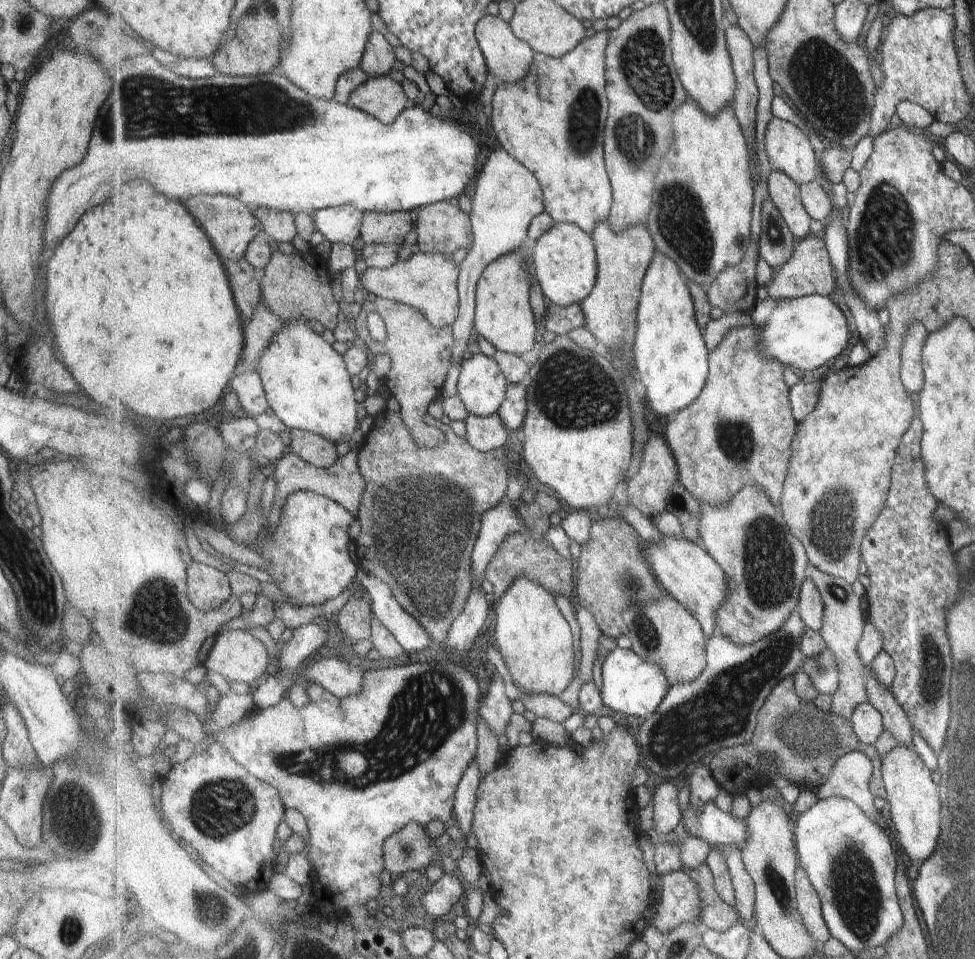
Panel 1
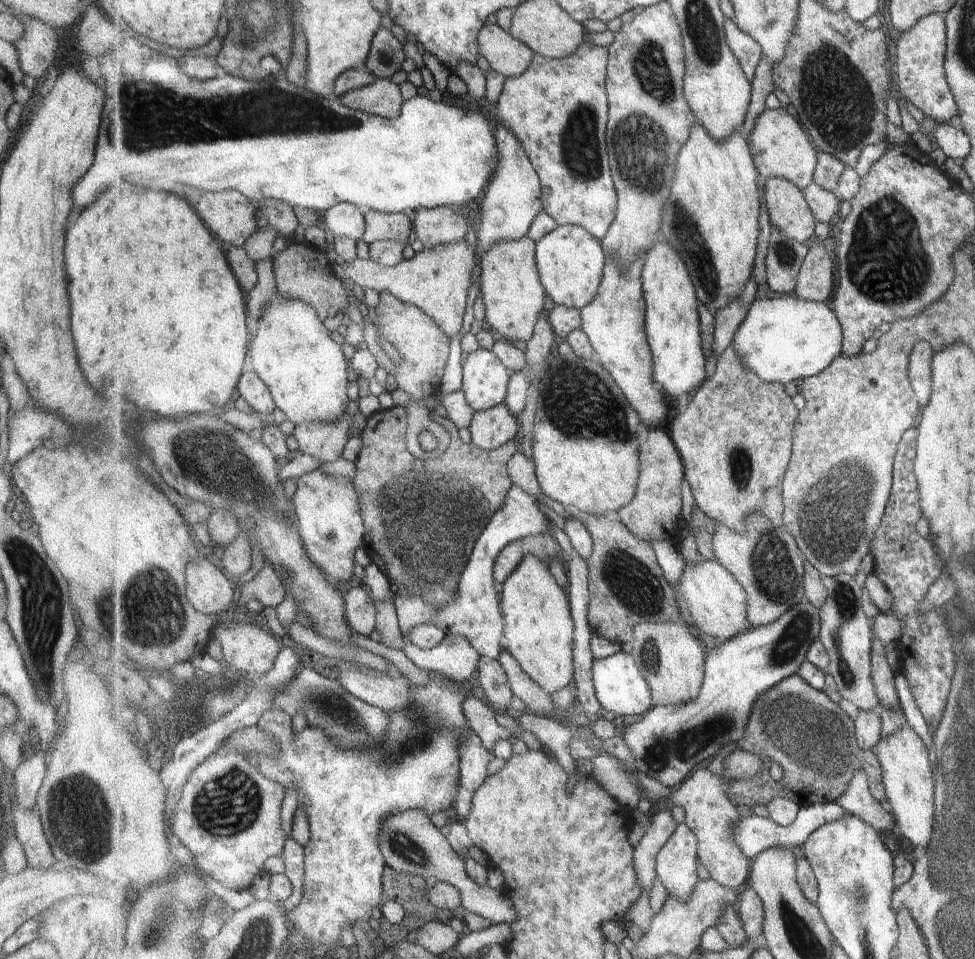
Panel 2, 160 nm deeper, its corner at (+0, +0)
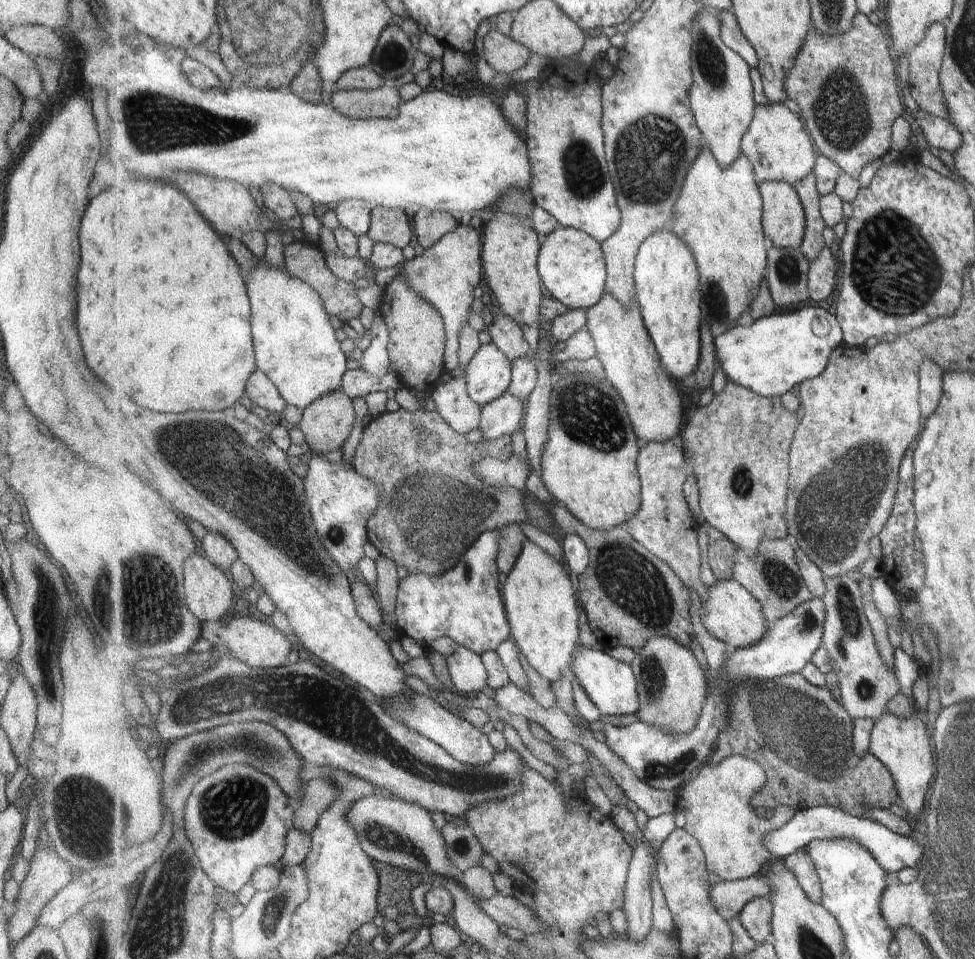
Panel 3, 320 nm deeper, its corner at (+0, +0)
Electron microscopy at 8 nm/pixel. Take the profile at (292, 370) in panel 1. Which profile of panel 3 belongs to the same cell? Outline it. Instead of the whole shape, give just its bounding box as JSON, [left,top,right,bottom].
[246,260,347,410]

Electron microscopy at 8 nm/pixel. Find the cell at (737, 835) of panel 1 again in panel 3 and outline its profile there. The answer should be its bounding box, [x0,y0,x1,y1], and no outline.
[763,805,921,872]

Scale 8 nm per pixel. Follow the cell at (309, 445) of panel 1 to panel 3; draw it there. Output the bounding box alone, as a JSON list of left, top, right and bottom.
[299,389,355,454]

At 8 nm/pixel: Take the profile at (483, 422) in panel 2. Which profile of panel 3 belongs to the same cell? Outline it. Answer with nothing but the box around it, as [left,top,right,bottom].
[480,391,526,441]

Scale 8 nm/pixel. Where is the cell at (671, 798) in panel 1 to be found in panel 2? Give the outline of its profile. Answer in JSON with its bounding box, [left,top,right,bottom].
[634,810,678,894]

